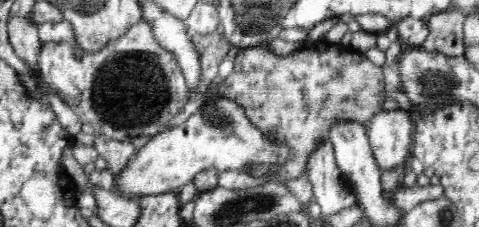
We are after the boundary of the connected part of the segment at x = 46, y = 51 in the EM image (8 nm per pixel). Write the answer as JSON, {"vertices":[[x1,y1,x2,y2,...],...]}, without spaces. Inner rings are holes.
{"vertices":[[140,19,123,37,109,42,107,48,86,52,71,42,44,42,41,45,37,64,43,82,69,105,83,124,103,131,108,139,129,140,147,136,154,138,166,130,169,122,177,116,190,99,184,72,175,54,163,47,153,33,153,22]]}

